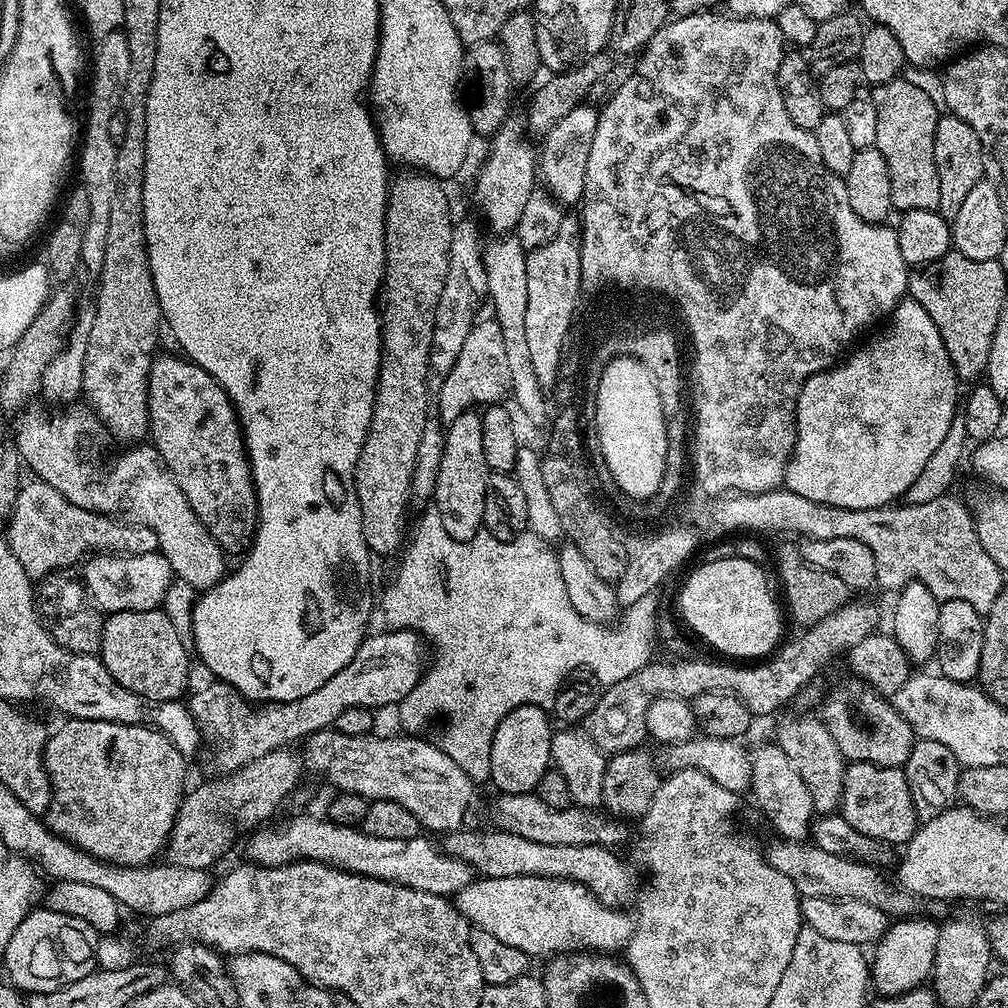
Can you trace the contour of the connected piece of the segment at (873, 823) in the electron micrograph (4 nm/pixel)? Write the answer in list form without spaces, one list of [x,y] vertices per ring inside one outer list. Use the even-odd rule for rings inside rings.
[[[866,762],[849,763],[844,770],[838,812],[846,822],[850,822],[850,826],[854,826],[854,830],[858,830],[858,834],[866,834],[866,838],[881,840],[889,846],[907,845],[918,827],[914,798],[903,768],[874,766]]]

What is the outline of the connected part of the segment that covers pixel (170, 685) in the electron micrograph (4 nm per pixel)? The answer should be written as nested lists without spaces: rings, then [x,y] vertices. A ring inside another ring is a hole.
[[[163,610],[154,612],[113,612],[105,619],[102,646],[98,653],[100,661],[110,670],[110,674],[126,690],[142,694],[147,700],[179,700],[185,695],[184,687],[188,684],[189,649],[182,646],[178,630],[170,622]]]

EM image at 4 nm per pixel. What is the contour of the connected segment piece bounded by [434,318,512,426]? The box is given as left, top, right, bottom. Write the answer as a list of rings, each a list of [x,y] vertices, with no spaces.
[[[495,318],[481,319],[470,330],[458,362],[440,381],[440,401],[435,401],[434,408],[440,411],[439,423],[450,426],[454,418],[477,406],[487,406],[509,399],[511,388],[510,367],[507,366],[506,347],[502,330]]]

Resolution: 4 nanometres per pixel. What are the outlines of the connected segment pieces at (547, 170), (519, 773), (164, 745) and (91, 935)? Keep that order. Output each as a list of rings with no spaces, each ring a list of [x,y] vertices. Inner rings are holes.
[[[585,102],[570,110],[554,130],[550,130],[548,135],[543,137],[541,147],[538,152],[538,172],[548,185],[547,191],[561,205],[581,203],[584,195],[584,183],[586,182],[586,161],[590,158],[590,146],[594,142],[594,132],[598,126],[600,117],[597,109],[591,103]]]
[[[523,704],[514,710],[510,710],[510,714],[506,714],[506,718],[502,718],[502,722],[498,722],[498,726],[494,730],[494,742],[490,746],[490,784],[493,784],[500,794],[516,794],[523,792],[529,794],[535,793],[542,777],[547,774],[552,764],[552,733],[554,724],[550,719],[549,713],[545,709],[538,707],[536,704]]]
[[[71,718],[63,722],[65,724],[57,732],[49,735],[44,747],[44,765],[52,783],[52,801],[46,813],[49,830],[108,864],[121,864],[124,868],[151,865],[159,857],[156,855],[167,849],[180,803],[186,795],[186,757],[170,742],[170,738],[143,724]]]
[[[40,906],[29,912],[18,930],[14,930],[14,938],[10,938],[10,946],[6,946],[2,964],[8,967],[7,979],[21,993],[58,990],[97,971],[96,947],[99,940],[98,933],[82,918],[52,912],[46,906]]]

